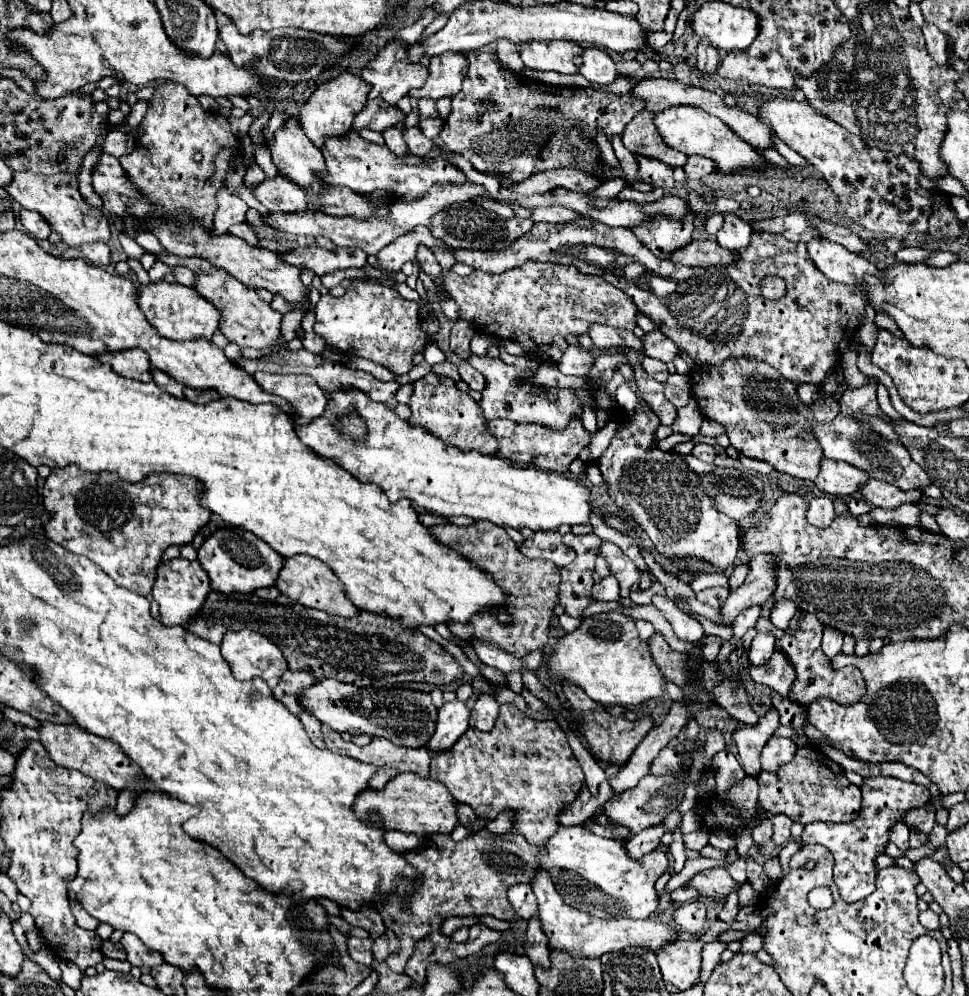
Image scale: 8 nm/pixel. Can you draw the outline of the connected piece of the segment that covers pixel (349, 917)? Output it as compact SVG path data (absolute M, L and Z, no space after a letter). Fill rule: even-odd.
M343 908L343 918L351 924L351 926L359 926L359 928L365 928L371 938L379 938L387 932L379 912L375 912L373 908L363 908L363 912L347 912Z

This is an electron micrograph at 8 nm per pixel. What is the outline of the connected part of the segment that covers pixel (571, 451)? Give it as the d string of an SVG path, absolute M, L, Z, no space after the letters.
M575 418L563 432L547 432L547 428L539 428L539 424L511 424L509 420L491 420L489 428L491 434L499 440L499 454L505 460L515 466L533 466L545 472L567 472L569 464L591 440L591 434L585 432L579 418Z

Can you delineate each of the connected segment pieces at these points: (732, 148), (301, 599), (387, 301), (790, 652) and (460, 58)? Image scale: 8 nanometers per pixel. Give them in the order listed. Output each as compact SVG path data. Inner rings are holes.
M669 108L667 112L659 112L655 114L655 126L659 128L659 134L667 146L687 156L697 154L709 158L723 174L753 174L769 168L763 154L755 146L731 132L731 128L727 128L727 124L723 124L719 118L699 112L699 108Z
M305 554L291 556L285 560L283 572L281 572L275 586L279 588L281 594L289 596L293 602L303 604L307 608L323 610L327 614L335 614L335 616L343 616L343 618L353 618L361 612L359 608L355 608L355 604L351 604L351 600L347 600L343 582L331 572L331 568L327 568L323 562L319 562L311 556L305 556Z
M355 280L341 298L323 294L317 302L315 314L317 322L313 332L329 346L337 346L345 354L381 364L397 376L411 370L411 358L423 352L425 344L429 342L429 334L421 330L417 302L409 302L393 288L385 288L381 284Z
M801 614L797 630L787 628L785 636L775 642L775 650L783 652L795 668L797 678L789 690L789 698L801 706L809 706L813 700L819 700L819 698L831 698L839 704L853 704L865 692L863 674L853 666L833 670L831 660L821 650L821 634L823 634L823 624L819 622L819 618L815 618L813 614Z
M445 52L441 56L435 56L431 58L425 86L419 90L411 90L409 96L431 98L431 100L439 100L445 96L453 98L461 90L461 84L467 78L467 72L469 72L469 64L463 54Z

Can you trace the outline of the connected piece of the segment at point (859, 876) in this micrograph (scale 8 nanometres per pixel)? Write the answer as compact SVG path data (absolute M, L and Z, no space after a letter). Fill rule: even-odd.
M887 776L865 778L859 788L862 794L861 812L855 820L848 823L813 822L807 824L807 828L801 834L801 840L805 844L821 844L833 854L833 880L845 902L867 898L875 890L875 860L877 856L885 854L885 846L889 844L889 830L897 822L905 822L905 814L909 810L923 808L931 802L929 788Z

